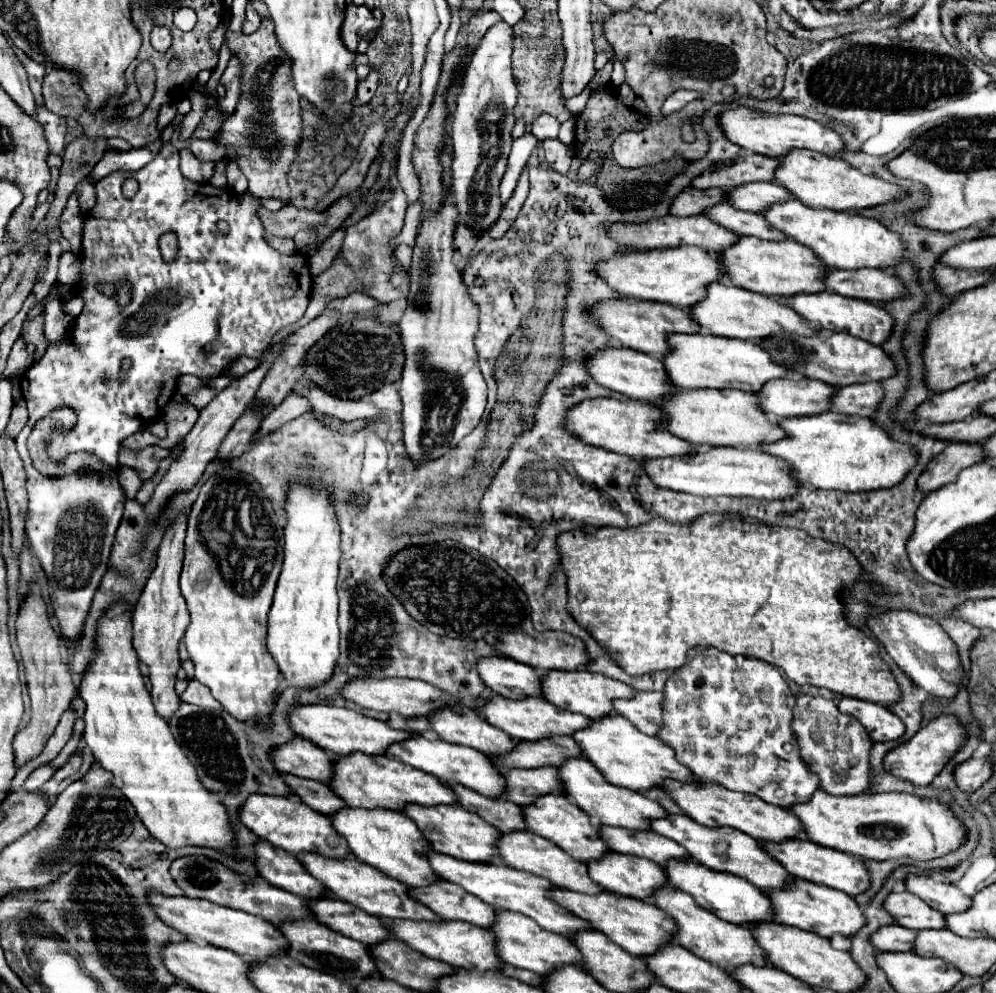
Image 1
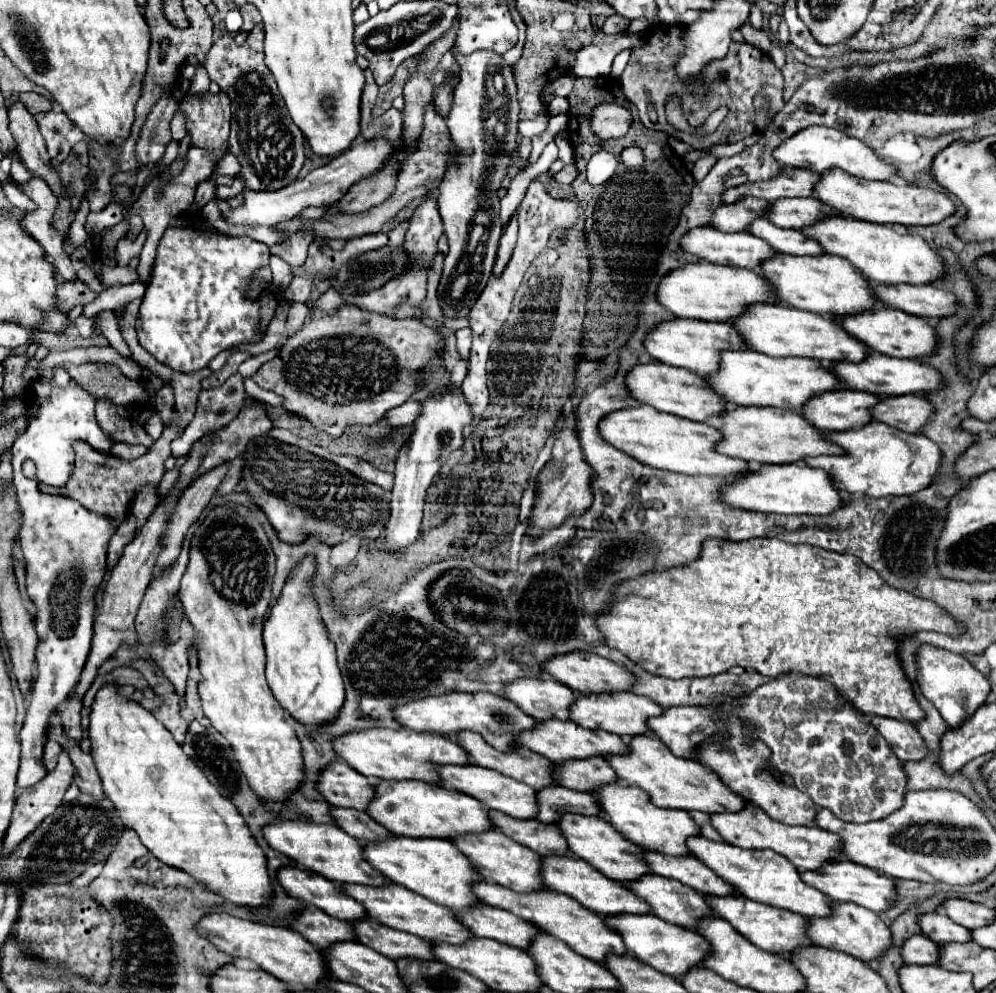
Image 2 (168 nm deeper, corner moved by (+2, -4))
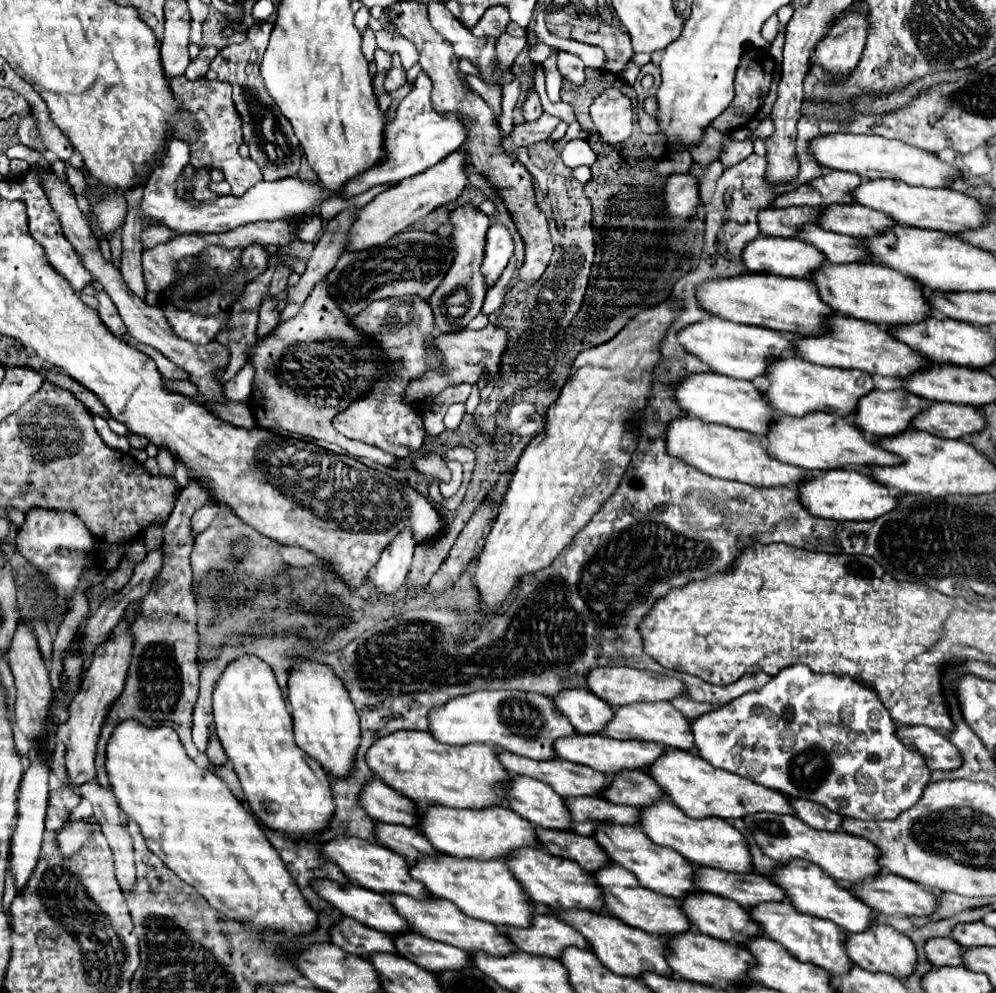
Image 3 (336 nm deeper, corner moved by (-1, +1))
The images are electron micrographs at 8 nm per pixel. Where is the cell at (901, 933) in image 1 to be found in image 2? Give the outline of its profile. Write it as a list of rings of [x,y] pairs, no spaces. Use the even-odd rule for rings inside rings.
[[[914,935],[910,937],[904,947],[902,947],[902,957],[906,963],[916,963],[916,965],[936,965],[940,959],[938,953],[938,943],[930,941],[928,937]]]

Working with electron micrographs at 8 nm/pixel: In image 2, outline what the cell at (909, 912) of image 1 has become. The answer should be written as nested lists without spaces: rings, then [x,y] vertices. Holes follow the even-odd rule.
[[[940,913],[922,915],[922,917],[920,917],[920,927],[922,927],[922,933],[924,933],[928,939],[936,941],[938,945],[972,941],[972,931],[970,931],[970,929],[964,929],[962,925],[954,923],[950,917],[940,915]]]

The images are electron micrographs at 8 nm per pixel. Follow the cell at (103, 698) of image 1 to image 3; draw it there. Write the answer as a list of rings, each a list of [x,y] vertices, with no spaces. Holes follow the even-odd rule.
[[[123,720],[109,738],[105,766],[119,808],[125,812],[127,820],[139,824],[141,834],[147,840],[147,848],[157,854],[181,880],[197,888],[197,892],[209,900],[213,908],[227,918],[249,922],[259,930],[273,928],[289,936],[315,928],[317,912],[313,912],[301,896],[297,884],[289,876],[277,850],[263,834],[255,816],[243,808],[243,804],[229,792],[227,784],[219,776],[197,766],[185,754],[183,744],[173,728],[145,728],[145,724],[139,720]]]

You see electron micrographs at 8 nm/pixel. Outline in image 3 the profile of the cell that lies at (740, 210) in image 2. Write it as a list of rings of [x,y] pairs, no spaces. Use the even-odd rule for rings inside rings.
[[[789,206],[789,208],[763,208],[757,212],[757,224],[765,236],[795,236],[797,228],[815,222],[821,208],[809,206]]]

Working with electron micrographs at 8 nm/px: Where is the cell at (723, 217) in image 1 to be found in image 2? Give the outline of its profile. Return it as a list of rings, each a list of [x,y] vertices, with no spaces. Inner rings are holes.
[[[766,219],[754,221],[754,225],[750,225],[750,233],[768,241],[774,249],[780,249],[788,255],[824,255],[822,245],[812,237],[806,237],[804,233],[794,229],[776,227]]]

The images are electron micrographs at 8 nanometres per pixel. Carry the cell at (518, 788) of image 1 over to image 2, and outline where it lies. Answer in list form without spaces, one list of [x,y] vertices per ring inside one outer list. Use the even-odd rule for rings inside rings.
[[[554,785],[554,789],[542,789],[538,793],[538,807],[540,815],[538,821],[542,823],[556,823],[564,813],[578,813],[578,815],[602,815],[602,807],[590,793],[574,793],[562,785]]]

